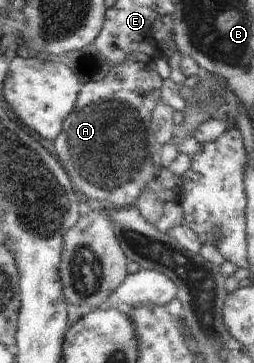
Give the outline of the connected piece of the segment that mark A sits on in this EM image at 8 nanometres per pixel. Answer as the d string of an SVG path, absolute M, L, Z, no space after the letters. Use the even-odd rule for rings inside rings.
M144 53L129 55L129 58L126 59L124 63L120 63L120 65L112 65L104 79L84 84L78 95L76 105L74 105L74 111L72 111L70 115L66 117L66 120L62 125L62 131L60 131L60 135L58 135L54 141L54 151L56 151L55 158L61 164L61 167L66 175L68 175L68 179L70 179L72 188L75 192L80 192L80 194L89 199L95 199L96 206L102 207L111 205L112 207L118 209L134 205L136 199L138 199L140 195L144 193L144 191L146 191L146 193L148 193L148 191L150 191L150 193L154 191L154 195L158 195L158 199L160 199L162 203L177 200L178 195L182 193L182 183L184 183L184 177L180 177L180 175L174 175L174 173L172 173L172 171L168 171L167 168L156 166L152 160L154 153L158 153L158 151L161 152L161 145L155 139L152 126L152 117L154 107L156 107L157 104L161 101L162 85L163 80L157 73L156 63Z

